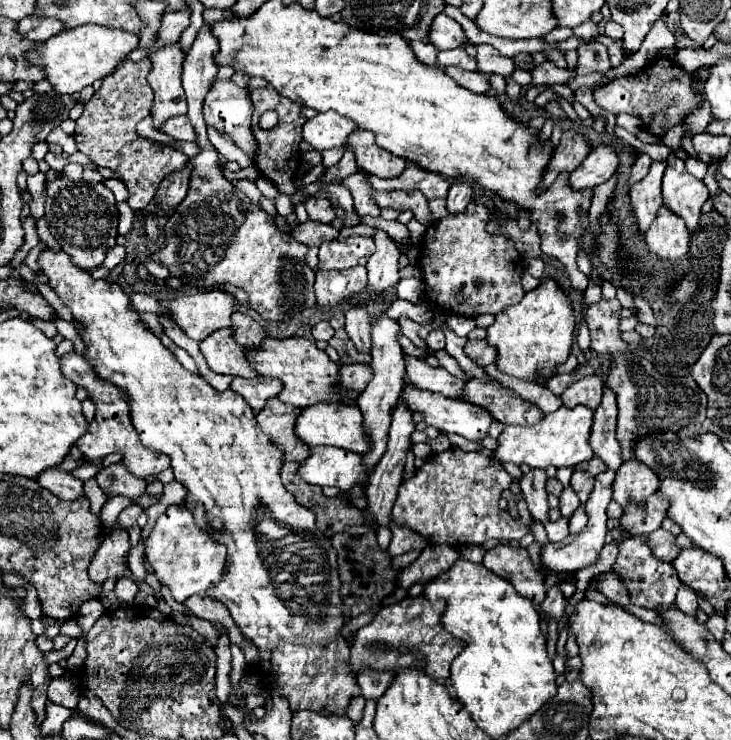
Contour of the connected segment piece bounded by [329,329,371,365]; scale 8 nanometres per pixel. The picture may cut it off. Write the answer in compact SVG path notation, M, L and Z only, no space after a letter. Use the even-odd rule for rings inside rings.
M337 329L335 335L329 339L329 345L339 353L339 357L345 365L349 365L349 363L369 363L371 361L369 353L361 353L361 351L355 349L355 345L349 339L349 335L345 333L345 329Z

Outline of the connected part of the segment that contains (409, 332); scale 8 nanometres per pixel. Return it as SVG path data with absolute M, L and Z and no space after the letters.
M399 317L399 325L401 325L401 331L403 331L403 335L405 337L409 337L419 349L425 349L425 345L423 345L423 341L421 341L421 337L417 335L417 331L421 329L421 325L419 323L415 323L415 321L411 321L409 317Z

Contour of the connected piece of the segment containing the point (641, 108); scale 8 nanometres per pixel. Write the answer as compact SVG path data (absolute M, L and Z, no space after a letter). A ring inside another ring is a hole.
M653 59L639 75L627 75L599 87L593 93L597 105L611 113L633 113L643 121L643 129L653 135L665 135L675 123L681 123L699 103L701 95L693 89L693 75L675 65L671 59Z

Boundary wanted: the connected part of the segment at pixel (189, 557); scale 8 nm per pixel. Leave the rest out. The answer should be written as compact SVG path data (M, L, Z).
M183 503L167 507L167 511L157 517L151 535L147 537L145 557L151 569L157 573L159 581L171 589L175 601L183 603L187 597L207 591L215 583L219 583L225 569L227 547L213 539L203 527L199 527L193 513Z

